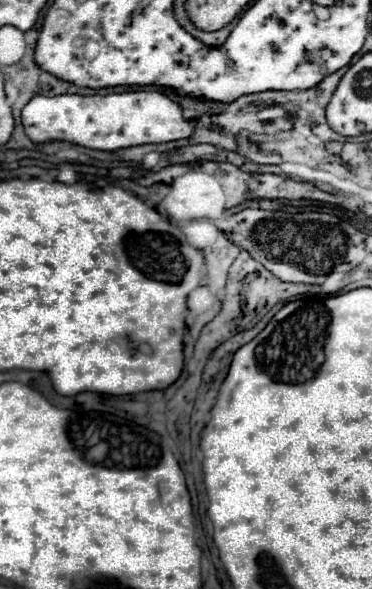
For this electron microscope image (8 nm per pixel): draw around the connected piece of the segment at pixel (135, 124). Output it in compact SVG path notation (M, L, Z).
M127 91L127 93L109 93L109 95L35 95L29 99L29 103L21 111L21 121L25 127L25 133L35 143L47 143L47 141L69 141L81 147L89 149L101 149L101 151L117 151L131 145L143 145L143 143L165 143L175 139L185 139L193 135L191 123L183 117L183 107L175 101L171 101L167 95L159 91Z

